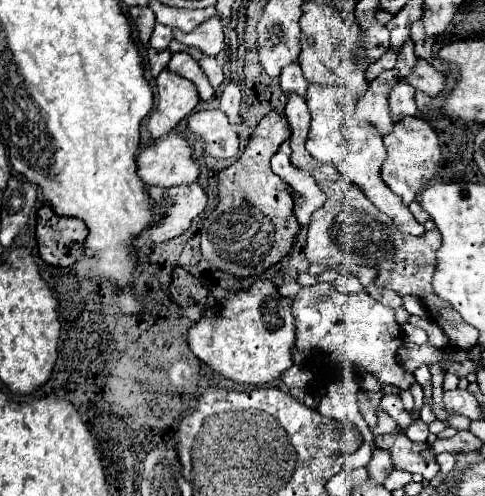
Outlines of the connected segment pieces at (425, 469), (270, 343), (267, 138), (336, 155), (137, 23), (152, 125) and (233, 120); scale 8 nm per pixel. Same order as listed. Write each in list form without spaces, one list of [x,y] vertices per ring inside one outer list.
[[[386,434],[386,436],[376,436],[374,438],[376,448],[386,448],[392,452],[394,458],[394,468],[396,470],[406,470],[406,472],[418,472],[426,480],[432,480],[438,476],[440,466],[436,460],[426,460],[422,452],[430,448],[428,442],[412,442],[406,434]]]
[[[258,280],[248,290],[234,292],[230,300],[220,302],[220,314],[204,314],[190,330],[188,344],[192,354],[220,374],[242,386],[270,384],[282,376],[292,362],[294,316],[290,300],[280,298],[278,288],[270,280]]]
[[[270,112],[254,128],[242,156],[220,172],[220,202],[200,232],[202,258],[214,272],[224,272],[234,278],[256,278],[290,252],[300,224],[294,216],[294,200],[286,182],[270,170],[270,158],[288,136],[290,126],[286,118]]]
[[[310,84],[306,104],[310,110],[312,122],[310,122],[306,150],[320,162],[332,162],[344,178],[358,184],[364,190],[364,194],[372,200],[372,204],[380,212],[388,214],[394,220],[398,230],[412,234],[412,236],[420,236],[426,232],[424,226],[414,220],[412,212],[402,204],[400,196],[396,196],[380,178],[380,168],[386,160],[386,148],[382,144],[382,138],[374,130],[374,126],[354,118],[359,99],[354,90],[348,90],[344,86],[314,86],[314,84]]]
[[[144,6],[144,8],[130,8],[128,16],[130,16],[130,22],[134,24],[134,28],[138,32],[138,40],[142,44],[148,44],[148,40],[152,36],[152,30],[154,30],[154,24],[156,24],[154,12],[148,6]]]
[[[170,70],[160,72],[160,76],[156,78],[156,86],[158,106],[148,118],[148,132],[154,138],[162,138],[172,132],[172,128],[176,128],[182,118],[192,114],[192,110],[200,102],[200,96],[190,80]]]
[[[230,82],[222,96],[220,96],[220,106],[218,106],[230,120],[230,124],[242,124],[242,116],[240,116],[240,86]]]

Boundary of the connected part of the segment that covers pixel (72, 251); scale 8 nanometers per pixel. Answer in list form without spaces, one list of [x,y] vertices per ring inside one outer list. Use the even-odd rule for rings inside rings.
[[[44,204],[36,212],[36,242],[40,258],[50,266],[70,266],[84,254],[88,228],[78,218],[60,218]]]

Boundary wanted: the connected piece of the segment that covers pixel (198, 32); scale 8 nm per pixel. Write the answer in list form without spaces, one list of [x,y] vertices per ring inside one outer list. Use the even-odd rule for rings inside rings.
[[[208,18],[192,32],[174,30],[174,38],[186,46],[194,46],[208,56],[218,56],[224,50],[224,26],[218,18]]]

